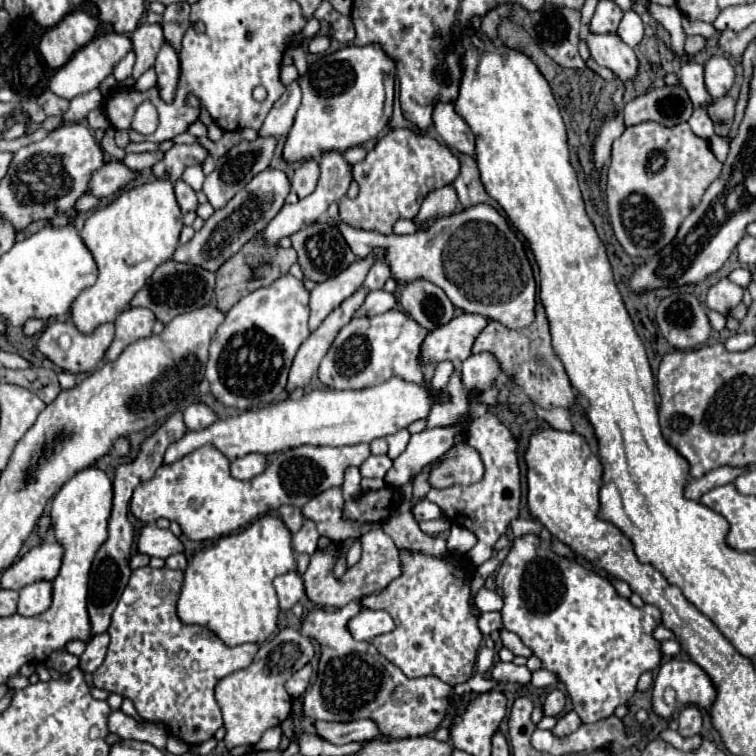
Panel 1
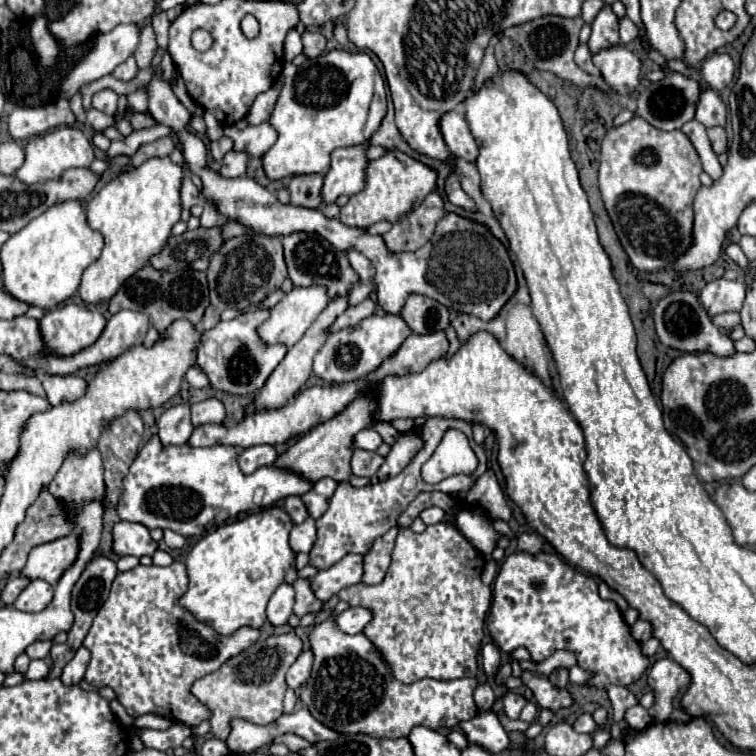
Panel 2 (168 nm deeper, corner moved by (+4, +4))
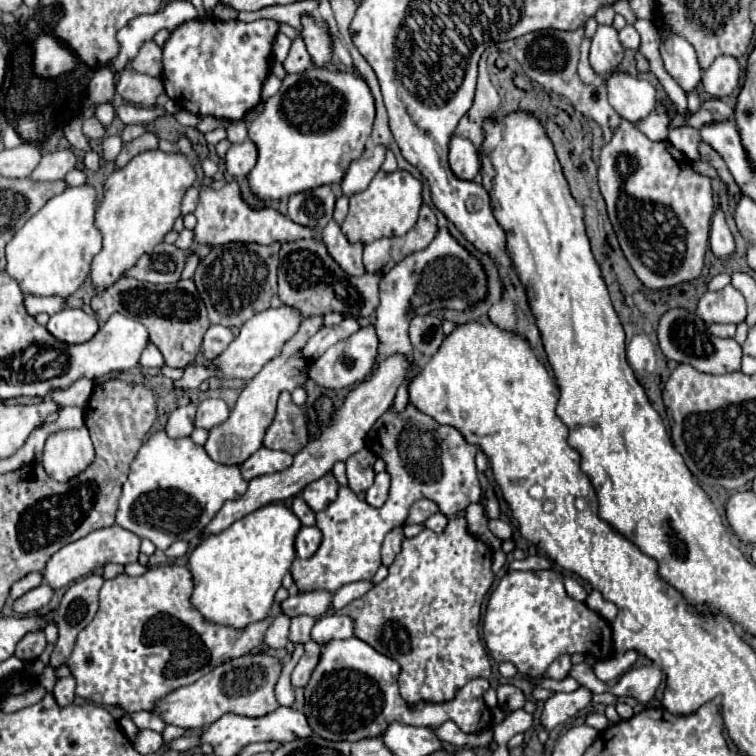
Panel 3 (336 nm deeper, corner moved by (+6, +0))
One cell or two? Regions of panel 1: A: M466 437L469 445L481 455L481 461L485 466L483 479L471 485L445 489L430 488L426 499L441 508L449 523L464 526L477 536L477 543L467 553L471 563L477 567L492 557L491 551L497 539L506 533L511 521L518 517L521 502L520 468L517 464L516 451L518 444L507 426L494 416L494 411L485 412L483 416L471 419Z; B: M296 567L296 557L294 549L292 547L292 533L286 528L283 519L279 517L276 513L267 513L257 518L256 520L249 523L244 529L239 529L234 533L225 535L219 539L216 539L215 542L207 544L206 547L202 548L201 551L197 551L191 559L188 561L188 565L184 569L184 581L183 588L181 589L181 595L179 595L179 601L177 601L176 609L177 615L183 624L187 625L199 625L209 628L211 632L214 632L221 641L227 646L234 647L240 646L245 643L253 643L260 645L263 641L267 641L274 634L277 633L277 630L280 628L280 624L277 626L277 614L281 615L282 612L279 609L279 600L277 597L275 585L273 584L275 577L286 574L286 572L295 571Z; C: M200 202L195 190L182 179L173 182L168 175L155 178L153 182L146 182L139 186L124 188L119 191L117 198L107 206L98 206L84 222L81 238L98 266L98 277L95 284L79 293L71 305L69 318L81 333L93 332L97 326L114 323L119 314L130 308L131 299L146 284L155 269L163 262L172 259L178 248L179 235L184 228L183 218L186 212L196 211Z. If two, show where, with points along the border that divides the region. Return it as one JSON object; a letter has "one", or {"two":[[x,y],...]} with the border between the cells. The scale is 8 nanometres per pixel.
{"A":"one","B":"one","C":{"two":[[174,182],[174,195],[183,214]]}}

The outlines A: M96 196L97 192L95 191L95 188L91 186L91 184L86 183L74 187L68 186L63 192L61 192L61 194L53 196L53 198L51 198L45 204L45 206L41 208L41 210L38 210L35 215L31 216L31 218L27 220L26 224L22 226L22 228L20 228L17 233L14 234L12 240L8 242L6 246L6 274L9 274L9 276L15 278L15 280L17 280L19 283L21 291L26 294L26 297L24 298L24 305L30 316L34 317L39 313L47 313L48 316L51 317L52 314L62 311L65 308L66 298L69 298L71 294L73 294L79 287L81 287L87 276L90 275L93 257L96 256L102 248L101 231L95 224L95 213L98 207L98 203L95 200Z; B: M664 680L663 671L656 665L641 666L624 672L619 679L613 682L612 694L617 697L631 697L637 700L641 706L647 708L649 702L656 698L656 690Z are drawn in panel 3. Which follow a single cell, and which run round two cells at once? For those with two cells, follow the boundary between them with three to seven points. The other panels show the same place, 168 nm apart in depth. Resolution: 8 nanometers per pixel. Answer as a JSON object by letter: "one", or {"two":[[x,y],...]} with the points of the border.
{"A":{"two":[[26,295],[61,295],[66,297]]},"B":"one"}

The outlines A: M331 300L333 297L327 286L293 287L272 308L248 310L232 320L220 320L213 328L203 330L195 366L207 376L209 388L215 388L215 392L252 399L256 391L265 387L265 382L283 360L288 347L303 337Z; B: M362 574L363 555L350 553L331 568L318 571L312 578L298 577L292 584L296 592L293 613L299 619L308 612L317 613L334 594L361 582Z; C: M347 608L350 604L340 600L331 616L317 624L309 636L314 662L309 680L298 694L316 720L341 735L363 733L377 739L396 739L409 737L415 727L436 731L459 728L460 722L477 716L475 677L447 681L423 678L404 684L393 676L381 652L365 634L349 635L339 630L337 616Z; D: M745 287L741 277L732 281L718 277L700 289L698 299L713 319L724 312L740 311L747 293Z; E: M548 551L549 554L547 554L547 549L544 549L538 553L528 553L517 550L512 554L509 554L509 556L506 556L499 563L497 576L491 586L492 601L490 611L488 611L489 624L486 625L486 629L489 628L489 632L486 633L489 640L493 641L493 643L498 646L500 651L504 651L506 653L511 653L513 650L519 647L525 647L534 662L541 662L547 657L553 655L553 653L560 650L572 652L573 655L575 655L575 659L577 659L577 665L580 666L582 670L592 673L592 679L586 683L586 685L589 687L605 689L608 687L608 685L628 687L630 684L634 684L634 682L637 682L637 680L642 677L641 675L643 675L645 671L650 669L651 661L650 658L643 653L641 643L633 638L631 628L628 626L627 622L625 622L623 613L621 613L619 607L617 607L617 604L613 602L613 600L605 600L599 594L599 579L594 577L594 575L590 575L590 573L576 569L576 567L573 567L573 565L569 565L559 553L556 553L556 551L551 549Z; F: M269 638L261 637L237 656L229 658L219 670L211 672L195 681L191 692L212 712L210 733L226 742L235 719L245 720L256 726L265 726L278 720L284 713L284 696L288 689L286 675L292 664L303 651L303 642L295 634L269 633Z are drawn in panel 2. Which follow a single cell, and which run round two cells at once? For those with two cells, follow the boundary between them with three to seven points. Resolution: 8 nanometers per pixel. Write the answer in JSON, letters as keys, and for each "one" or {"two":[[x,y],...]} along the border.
{"A":{"two":[[270,308],[270,316],[258,328],[258,333],[270,343],[279,341],[288,346]]},"B":{"two":[[312,578],[311,587],[315,594],[324,602]]},"C":"one","D":"one","E":"one","F":"one"}

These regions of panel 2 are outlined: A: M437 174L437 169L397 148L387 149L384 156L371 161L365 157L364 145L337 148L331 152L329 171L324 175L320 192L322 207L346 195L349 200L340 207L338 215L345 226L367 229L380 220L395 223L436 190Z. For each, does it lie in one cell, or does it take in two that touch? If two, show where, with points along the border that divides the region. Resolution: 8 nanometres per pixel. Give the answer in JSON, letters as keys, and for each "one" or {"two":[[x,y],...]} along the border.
{"A":{"two":[[368,161],[365,164],[363,186],[349,197]]}}

